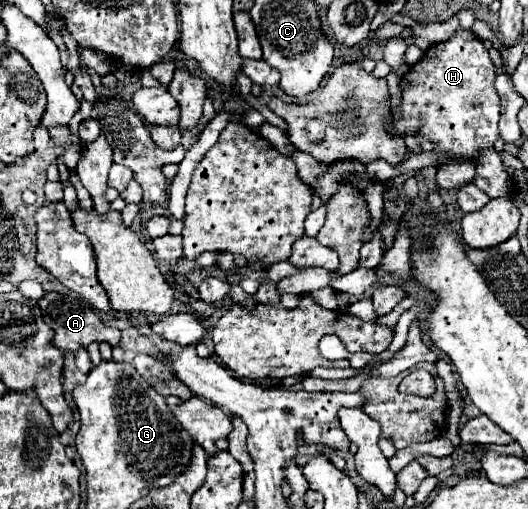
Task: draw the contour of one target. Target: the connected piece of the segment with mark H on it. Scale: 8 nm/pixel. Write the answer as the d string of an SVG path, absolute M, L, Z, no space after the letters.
M459 28L449 40L433 44L401 80L401 116L391 116L391 132L421 132L435 144L435 152L443 164L477 162L481 150L493 148L499 138L500 98L493 88L493 78L493 62L483 42L471 30Z

